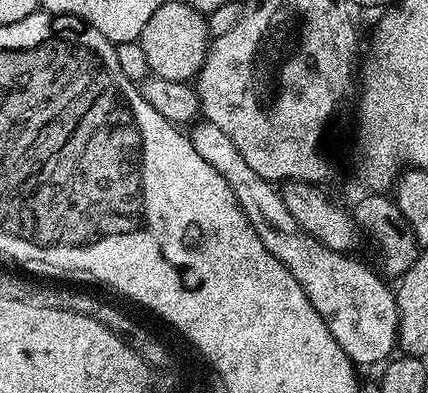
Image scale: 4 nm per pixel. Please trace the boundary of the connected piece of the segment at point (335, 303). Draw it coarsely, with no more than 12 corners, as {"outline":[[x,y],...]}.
{"outline":[[217,125],[189,138],[356,365],[390,360],[395,291],[321,245]]}

